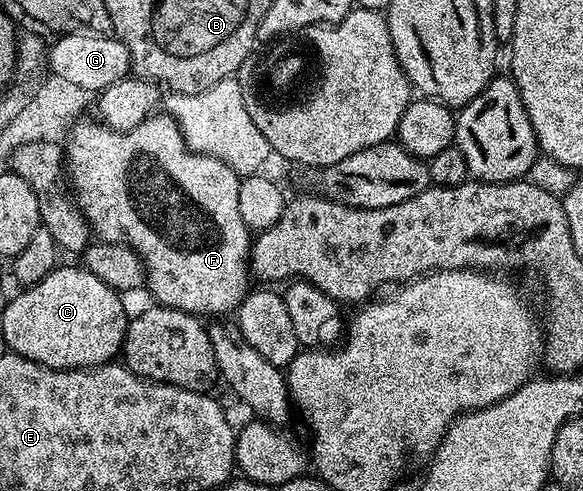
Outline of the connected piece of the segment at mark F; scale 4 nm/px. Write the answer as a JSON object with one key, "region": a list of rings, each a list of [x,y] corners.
{"region":[[[153,114],[147,120],[142,121],[140,125],[125,132],[110,128],[105,123],[97,122],[95,119],[92,119],[93,121],[84,119],[77,119],[66,133],[66,176],[70,181],[70,192],[74,197],[74,203],[84,213],[89,228],[105,244],[124,244],[127,248],[133,248],[136,251],[144,264],[146,288],[152,291],[152,296],[156,299],[153,301],[157,305],[177,308],[183,312],[189,312],[191,316],[201,318],[220,318],[223,317],[220,316],[223,312],[235,313],[250,291],[250,285],[248,285],[248,276],[250,277],[250,229],[242,222],[242,214],[238,214],[238,186],[241,177],[234,169],[223,164],[218,158],[204,156],[201,152],[193,152],[184,141],[184,135],[180,132],[173,116]]]}

